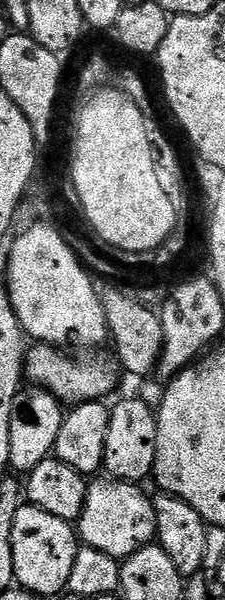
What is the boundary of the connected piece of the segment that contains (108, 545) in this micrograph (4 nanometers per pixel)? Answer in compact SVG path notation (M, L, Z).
M93 480L88 486L86 507L78 522L78 537L84 545L94 547L111 557L123 559L157 540L153 498L147 497L140 490L143 488L131 481L103 480Z

